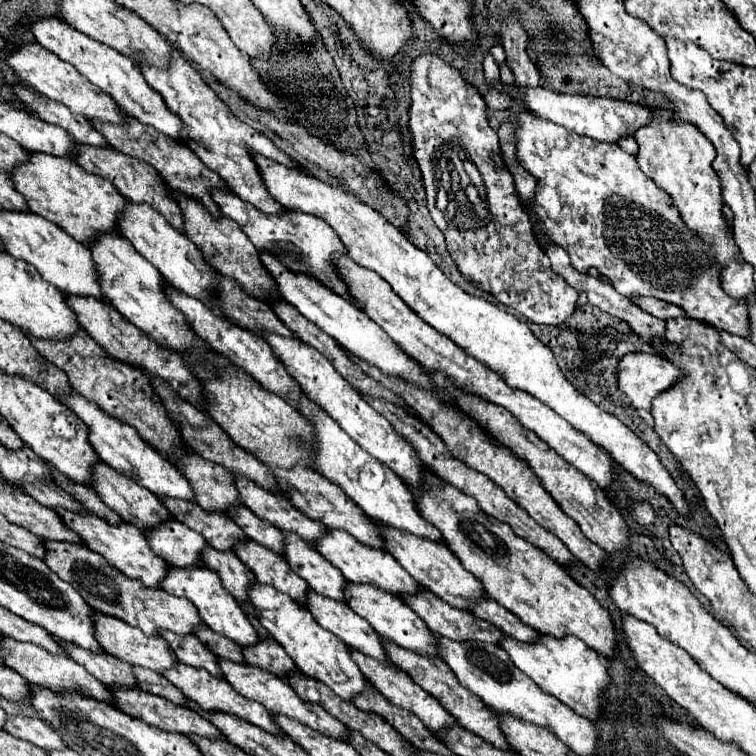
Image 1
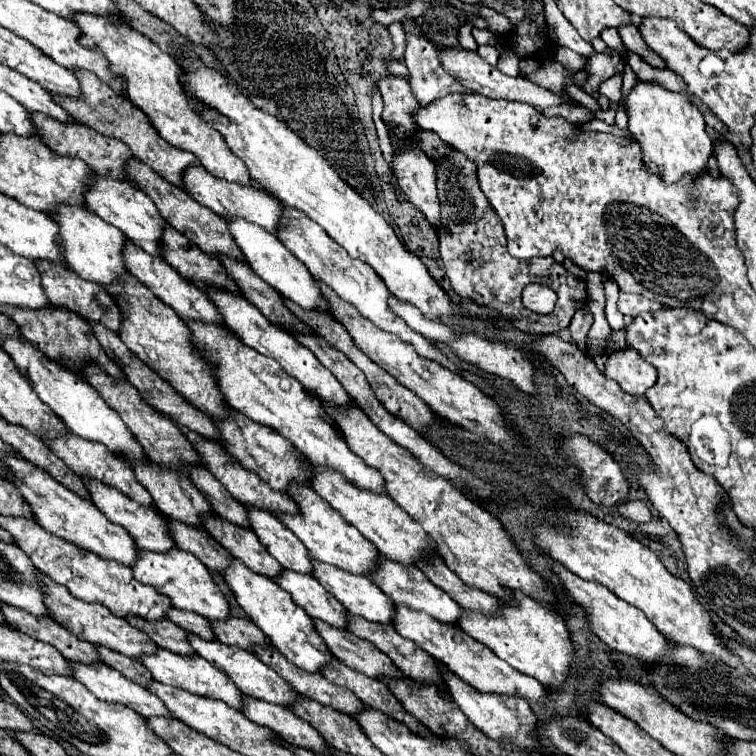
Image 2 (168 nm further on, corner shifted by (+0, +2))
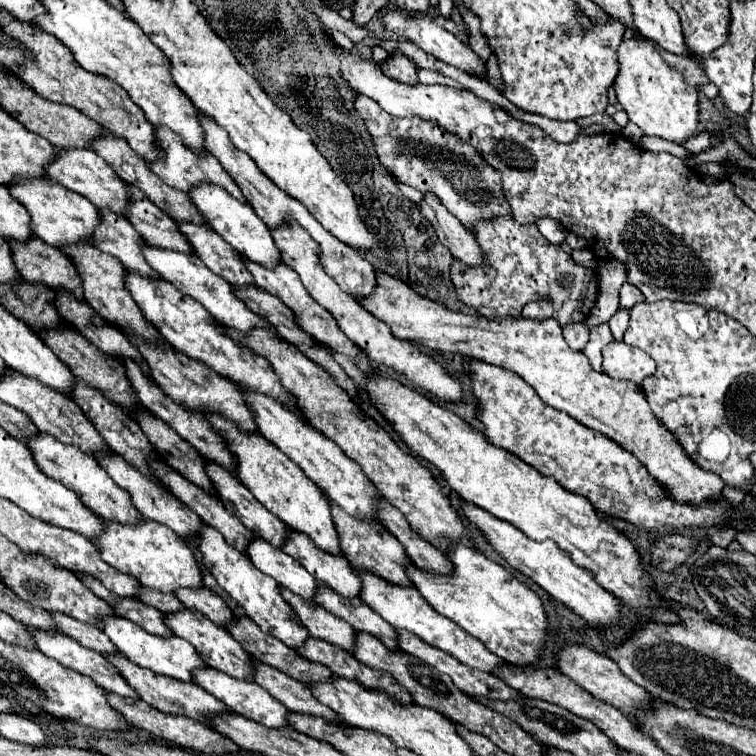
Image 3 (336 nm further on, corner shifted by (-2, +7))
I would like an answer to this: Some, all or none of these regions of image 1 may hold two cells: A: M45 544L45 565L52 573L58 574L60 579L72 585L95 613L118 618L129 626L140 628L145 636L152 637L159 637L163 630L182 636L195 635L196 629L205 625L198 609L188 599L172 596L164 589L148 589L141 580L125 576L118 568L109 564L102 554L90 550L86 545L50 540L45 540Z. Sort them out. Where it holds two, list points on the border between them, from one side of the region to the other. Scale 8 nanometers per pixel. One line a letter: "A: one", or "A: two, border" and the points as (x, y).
A: one

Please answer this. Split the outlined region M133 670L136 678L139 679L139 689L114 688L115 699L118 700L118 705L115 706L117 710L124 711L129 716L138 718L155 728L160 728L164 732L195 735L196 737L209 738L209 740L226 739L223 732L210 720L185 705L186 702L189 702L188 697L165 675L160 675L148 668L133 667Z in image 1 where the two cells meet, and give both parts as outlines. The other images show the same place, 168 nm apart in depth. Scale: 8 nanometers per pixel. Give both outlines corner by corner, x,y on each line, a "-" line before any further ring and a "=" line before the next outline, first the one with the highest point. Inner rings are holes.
133,667
133,670
136,678
139,679
139,689
144,690
144,692
171,700
175,704
185,705
186,702
189,702
182,690
174,686
165,675
160,675
148,668
=
114,688
114,691
115,699
118,700
118,705
115,706
117,710
124,711
129,716
138,718
138,720
146,722
150,726
160,728
164,732
195,735
196,737
209,738
209,740
226,739
223,732
217,726
214,726
210,720
186,705
175,704
171,700
144,692
142,689

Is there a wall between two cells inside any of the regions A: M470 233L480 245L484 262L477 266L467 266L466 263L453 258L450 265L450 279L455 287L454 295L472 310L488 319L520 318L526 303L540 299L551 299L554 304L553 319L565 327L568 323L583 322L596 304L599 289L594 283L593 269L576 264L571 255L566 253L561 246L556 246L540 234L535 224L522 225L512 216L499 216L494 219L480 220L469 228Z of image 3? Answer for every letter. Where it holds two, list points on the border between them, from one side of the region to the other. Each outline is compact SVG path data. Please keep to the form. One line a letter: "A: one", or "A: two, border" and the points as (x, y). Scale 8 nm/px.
A: one

